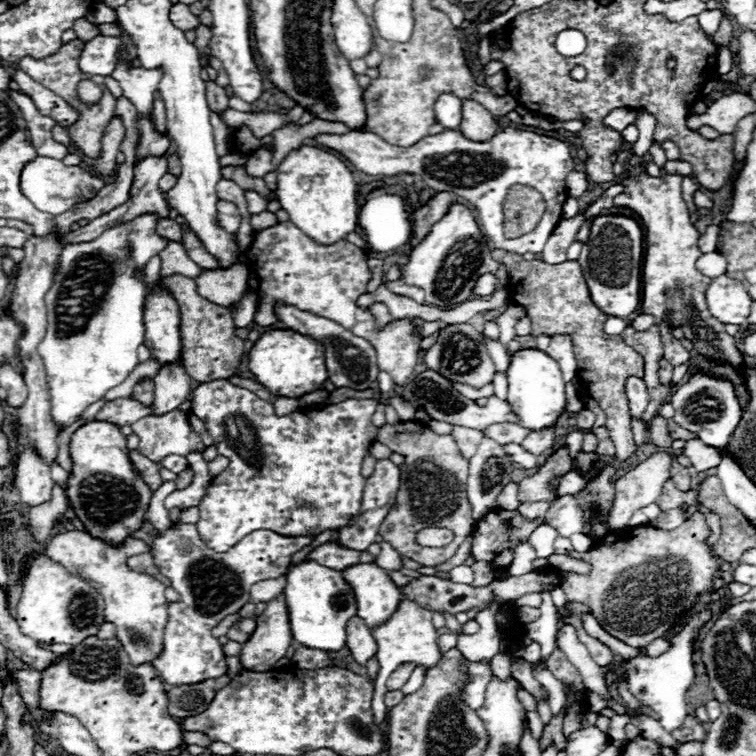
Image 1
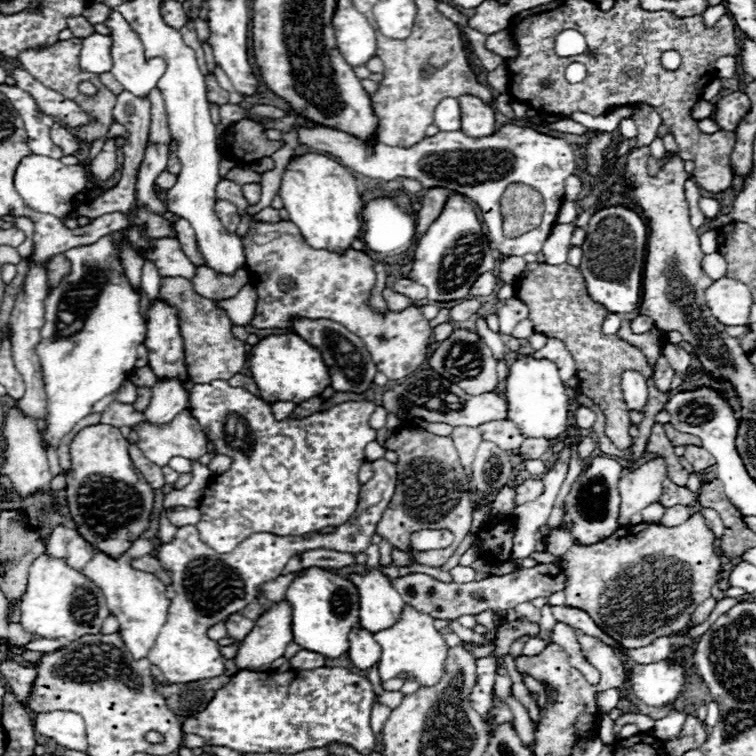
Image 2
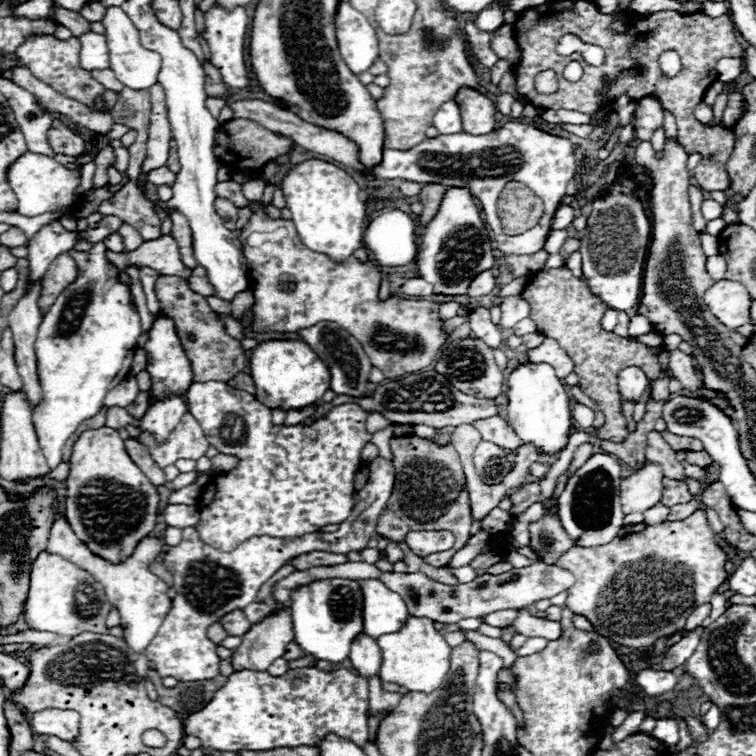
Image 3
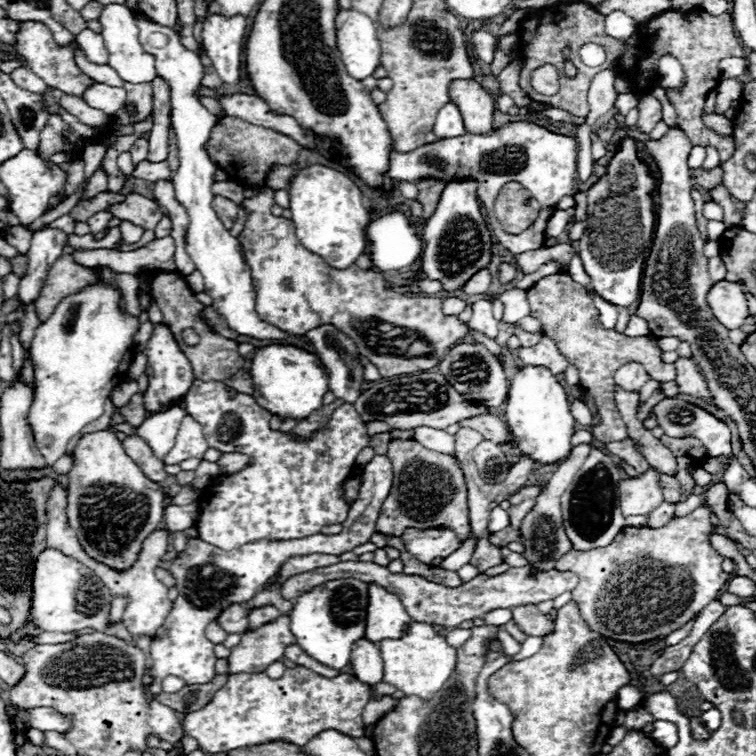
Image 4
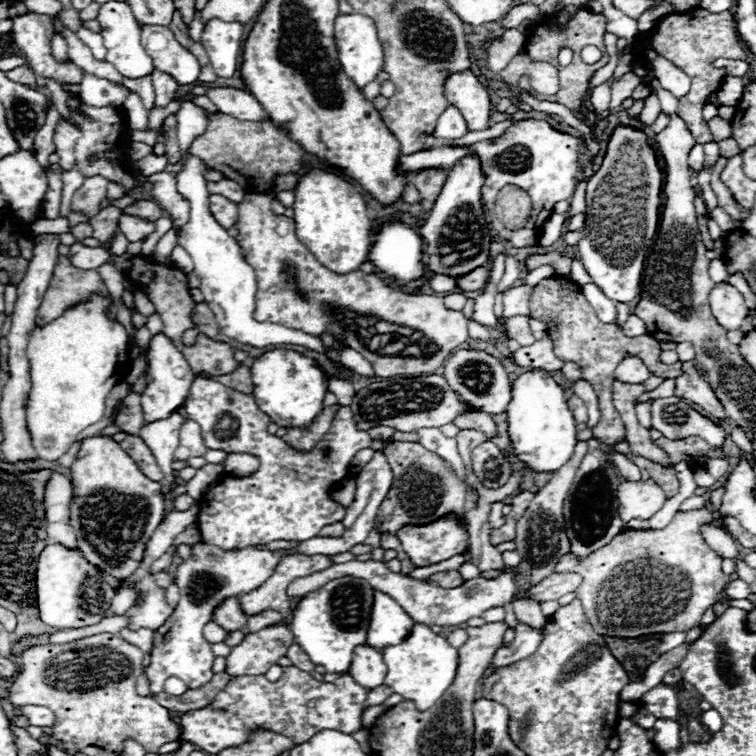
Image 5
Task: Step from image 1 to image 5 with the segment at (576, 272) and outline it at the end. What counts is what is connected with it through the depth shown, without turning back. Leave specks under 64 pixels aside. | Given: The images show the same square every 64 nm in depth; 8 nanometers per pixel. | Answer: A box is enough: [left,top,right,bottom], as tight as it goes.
[530,276,680,444]

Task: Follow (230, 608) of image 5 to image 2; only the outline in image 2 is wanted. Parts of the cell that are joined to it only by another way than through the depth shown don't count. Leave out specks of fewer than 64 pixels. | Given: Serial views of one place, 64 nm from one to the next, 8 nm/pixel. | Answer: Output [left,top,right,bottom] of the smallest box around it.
[226,614,254,642]

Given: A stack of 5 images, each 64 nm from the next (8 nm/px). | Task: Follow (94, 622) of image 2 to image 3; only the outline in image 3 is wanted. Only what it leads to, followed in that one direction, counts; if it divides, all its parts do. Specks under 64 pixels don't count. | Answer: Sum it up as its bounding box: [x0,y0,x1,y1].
[24,552,110,636]

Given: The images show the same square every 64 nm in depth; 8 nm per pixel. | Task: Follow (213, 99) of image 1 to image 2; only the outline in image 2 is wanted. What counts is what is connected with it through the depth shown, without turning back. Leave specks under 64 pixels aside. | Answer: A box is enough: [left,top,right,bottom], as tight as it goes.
[206,74,228,106]

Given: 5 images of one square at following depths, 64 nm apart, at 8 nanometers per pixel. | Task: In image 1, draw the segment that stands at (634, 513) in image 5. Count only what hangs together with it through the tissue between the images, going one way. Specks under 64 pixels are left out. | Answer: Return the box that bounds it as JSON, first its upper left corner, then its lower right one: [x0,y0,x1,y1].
[608,450,674,532]

